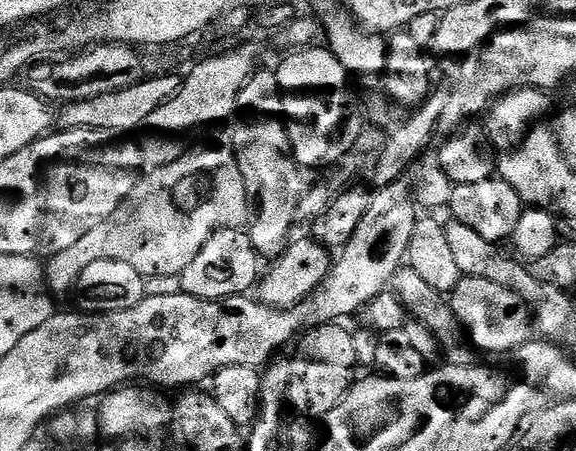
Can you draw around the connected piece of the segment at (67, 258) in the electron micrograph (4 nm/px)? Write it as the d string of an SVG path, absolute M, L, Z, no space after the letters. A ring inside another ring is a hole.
M190 149L177 161L150 169L149 175L146 173L138 177L131 196L127 196L127 200L123 200L123 204L119 204L119 208L115 208L115 212L111 212L103 224L91 228L91 232L82 236L72 248L52 255L44 263L44 281L48 282L50 291L57 296L72 291L83 276L83 268L87 268L87 264L95 264L95 260L126 262L147 280L176 279L185 271L187 264L191 264L191 260L203 252L203 244L207 244L216 230L242 229L249 221L249 197L245 194L243 176L232 153L216 149ZM209 169L213 169L213 195L190 214L180 210L173 199L173 189L188 174Z

